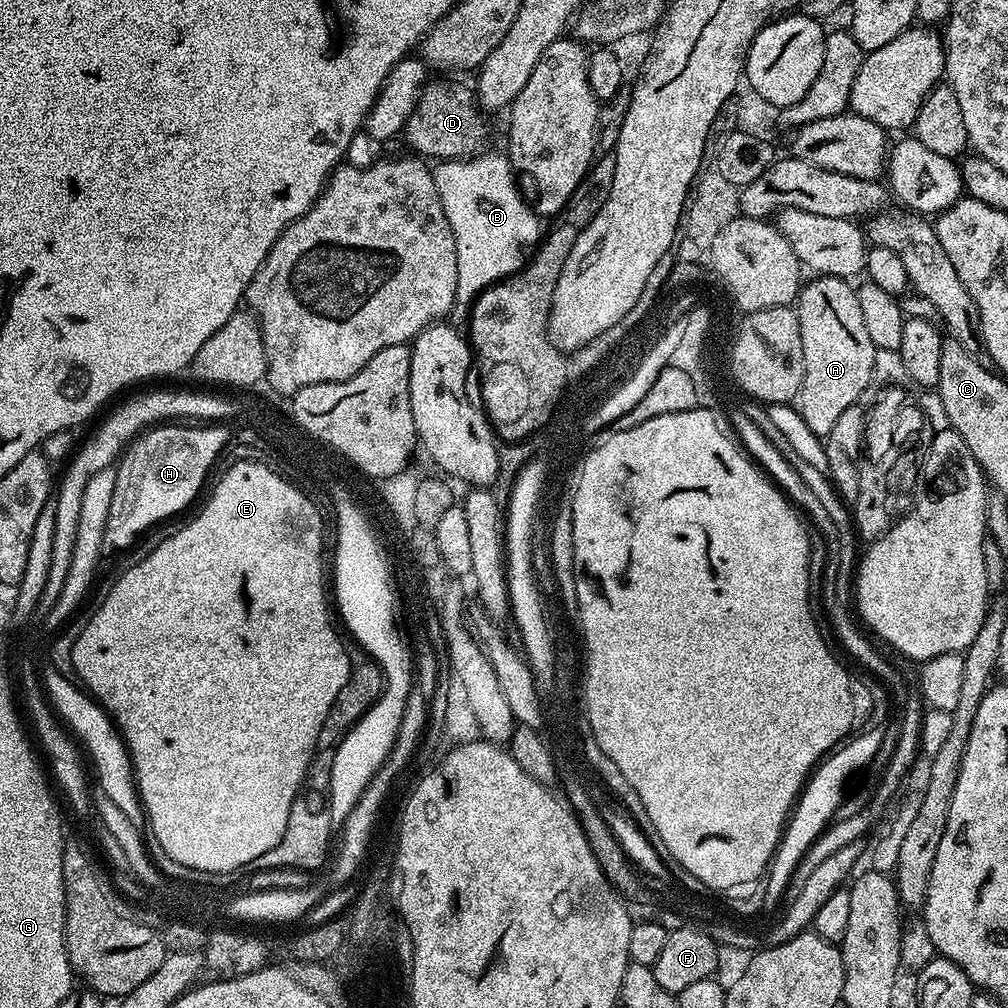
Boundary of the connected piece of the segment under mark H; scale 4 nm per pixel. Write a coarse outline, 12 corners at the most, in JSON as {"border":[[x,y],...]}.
{"border":[[153,427],[115,465],[105,545],[183,512],[230,435]]}

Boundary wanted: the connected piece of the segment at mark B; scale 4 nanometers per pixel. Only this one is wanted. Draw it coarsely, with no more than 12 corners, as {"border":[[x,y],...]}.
{"border":[[503,151],[432,173],[458,250],[453,321],[542,239]]}

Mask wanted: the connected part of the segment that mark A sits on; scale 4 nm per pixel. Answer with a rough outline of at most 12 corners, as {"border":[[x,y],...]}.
{"border":[[801,287],[800,417],[821,438],[872,380],[856,288]]}

